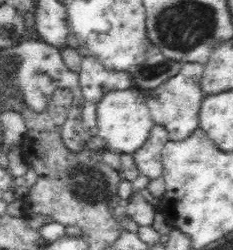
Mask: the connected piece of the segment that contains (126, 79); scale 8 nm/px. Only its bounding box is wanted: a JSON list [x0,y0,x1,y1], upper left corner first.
[78,57,132,132]

